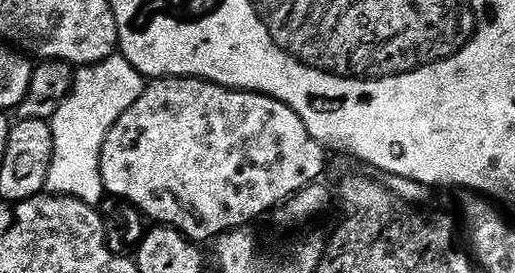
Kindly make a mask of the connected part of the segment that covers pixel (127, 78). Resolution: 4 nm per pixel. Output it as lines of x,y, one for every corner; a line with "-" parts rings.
113,56
100,63
76,70
76,83
72,93
55,107
56,115
51,115
50,118
54,132
54,160
48,177
47,193
76,198
79,202
87,202
90,206
99,207
101,205
100,201
106,198
100,171
102,144
112,125
122,116
122,112
129,110
138,100
138,96
142,96
145,85
144,75
138,73
122,56

